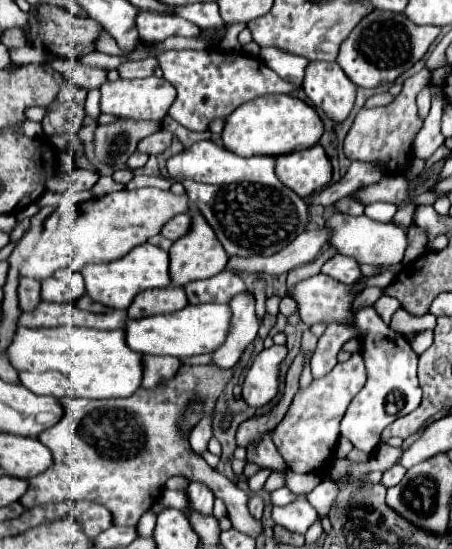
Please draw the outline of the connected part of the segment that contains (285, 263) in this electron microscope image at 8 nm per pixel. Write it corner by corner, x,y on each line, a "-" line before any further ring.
313,229
303,231
297,235
293,243
271,257
231,257
227,263
229,271
247,271
259,275
281,275
289,273
291,269
305,265
317,257
323,245
327,245
329,231
327,229

